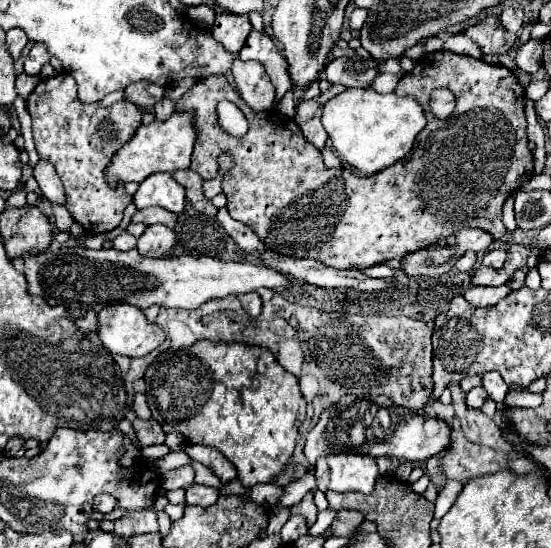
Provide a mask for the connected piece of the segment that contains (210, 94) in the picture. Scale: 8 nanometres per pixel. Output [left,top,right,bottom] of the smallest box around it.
[177,52,533,268]

